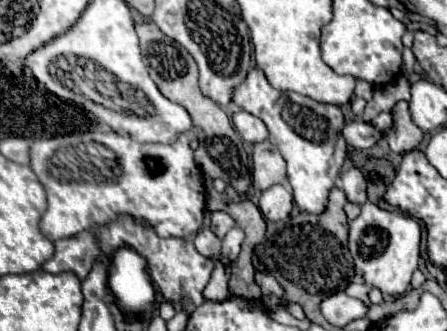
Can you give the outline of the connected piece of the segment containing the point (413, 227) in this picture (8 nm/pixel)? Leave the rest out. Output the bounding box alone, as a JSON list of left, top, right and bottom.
[348,201,420,297]

